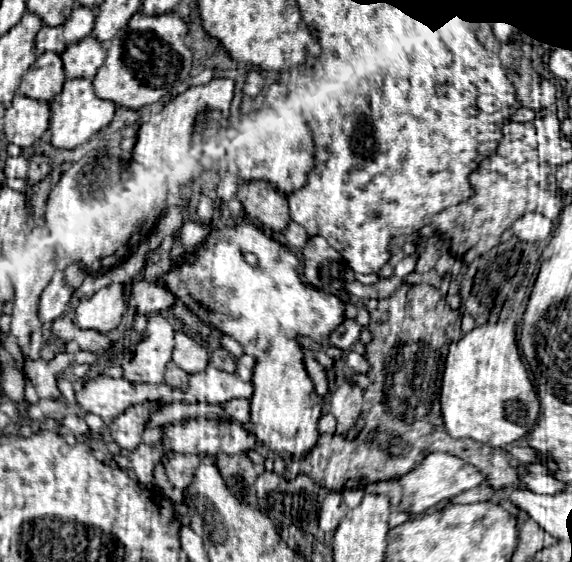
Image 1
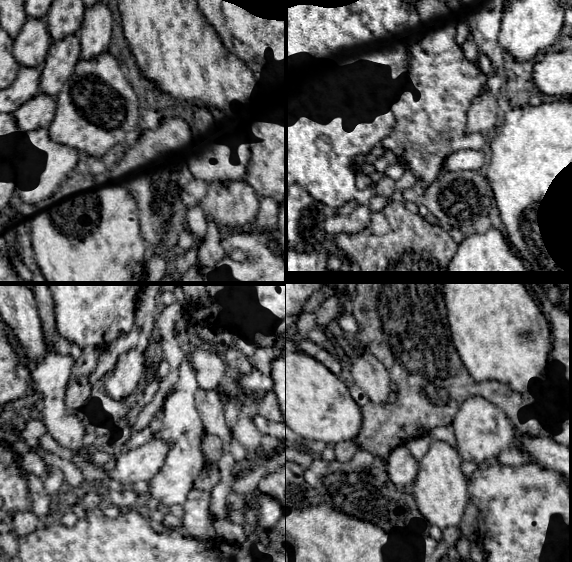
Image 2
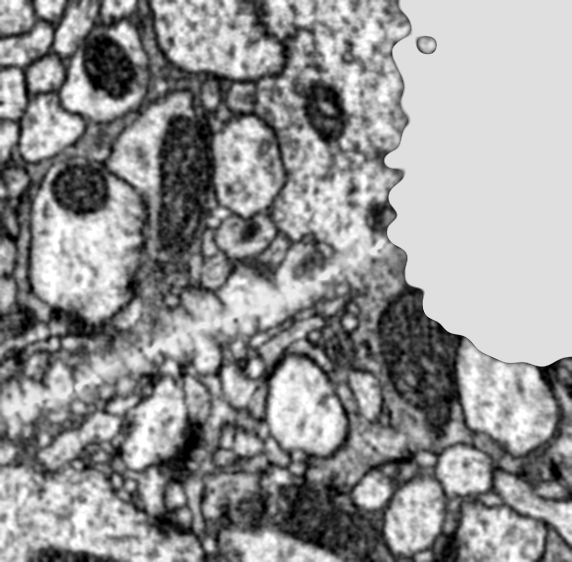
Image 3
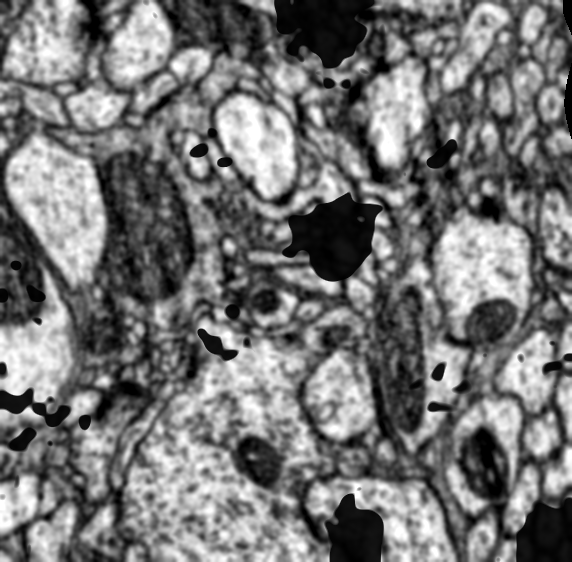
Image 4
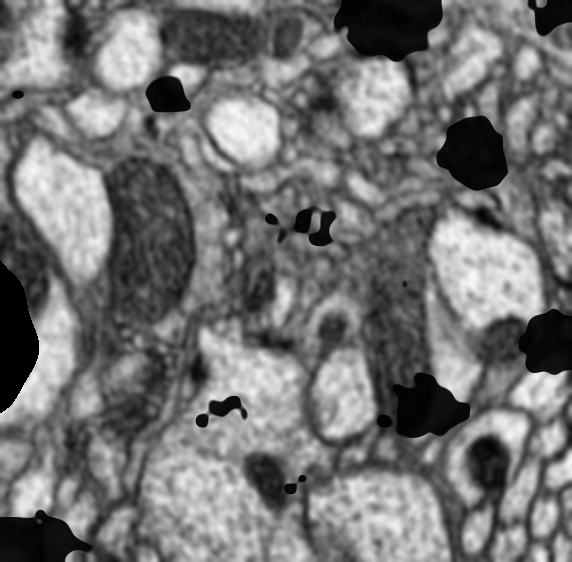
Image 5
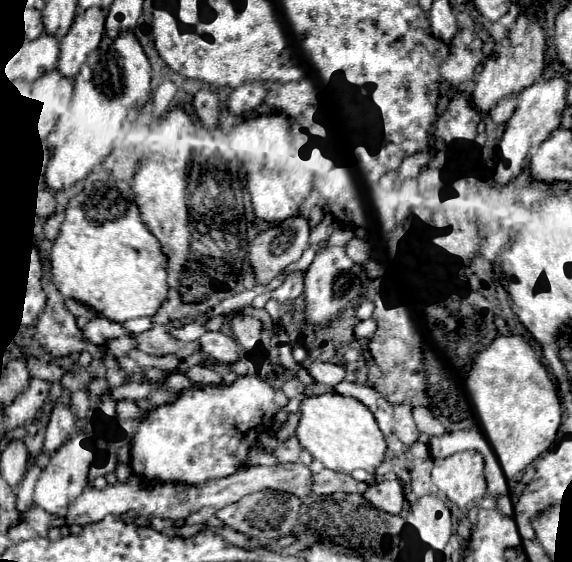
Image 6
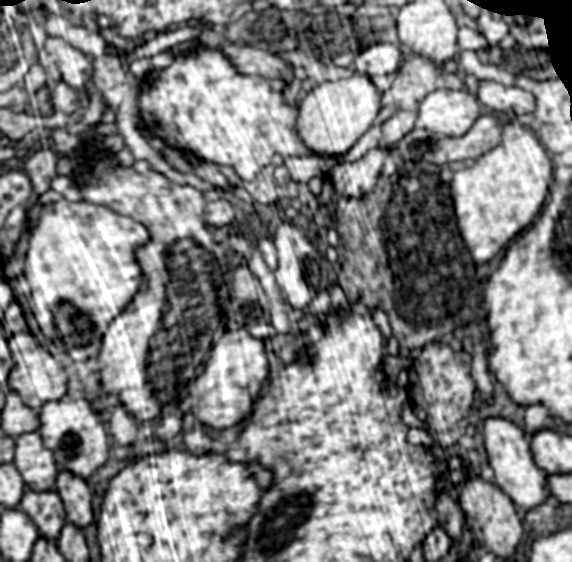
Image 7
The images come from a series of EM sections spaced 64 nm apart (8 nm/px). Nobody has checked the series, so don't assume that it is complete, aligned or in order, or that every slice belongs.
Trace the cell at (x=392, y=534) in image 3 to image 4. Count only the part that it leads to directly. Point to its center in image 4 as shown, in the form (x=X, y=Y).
(x=141, y=48)

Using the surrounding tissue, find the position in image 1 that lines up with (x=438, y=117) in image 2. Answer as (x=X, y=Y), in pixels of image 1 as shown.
(x=519, y=184)

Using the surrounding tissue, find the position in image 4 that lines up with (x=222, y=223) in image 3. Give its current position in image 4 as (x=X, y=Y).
(x=359, y=343)

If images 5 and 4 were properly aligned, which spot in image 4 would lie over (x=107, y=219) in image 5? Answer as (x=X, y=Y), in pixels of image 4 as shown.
(x=99, y=210)

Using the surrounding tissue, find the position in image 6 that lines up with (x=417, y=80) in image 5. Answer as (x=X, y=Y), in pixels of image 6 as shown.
(x=126, y=449)

